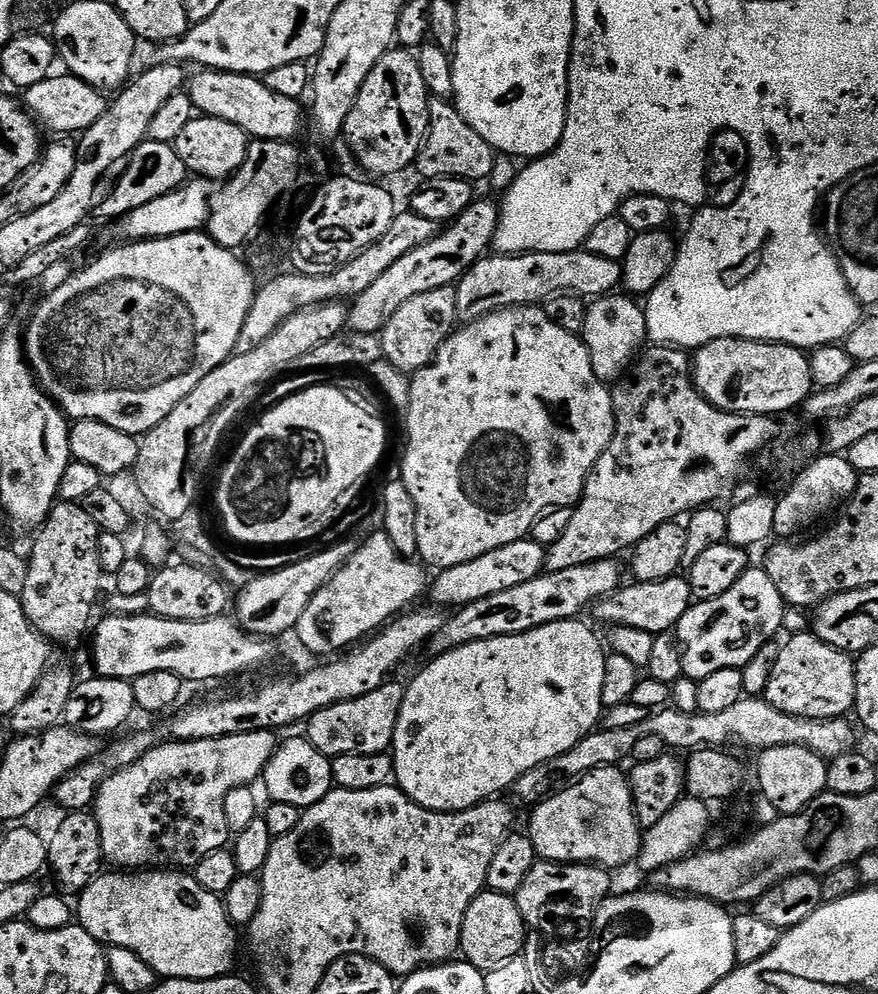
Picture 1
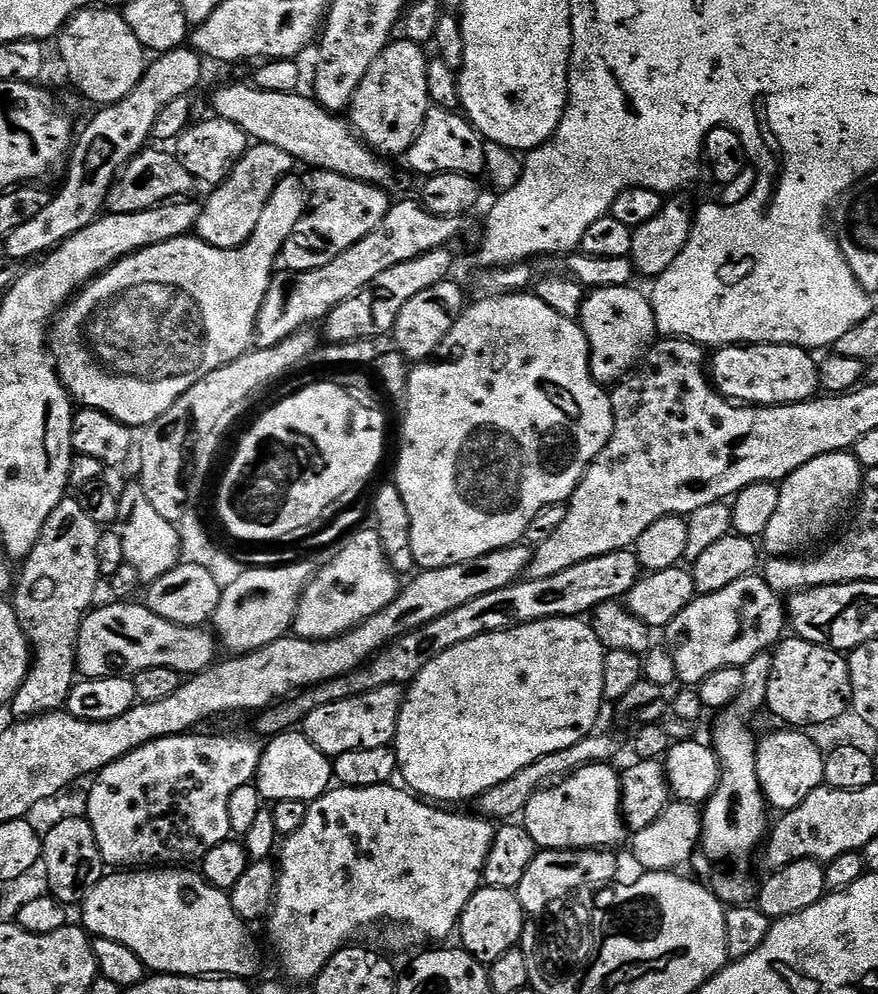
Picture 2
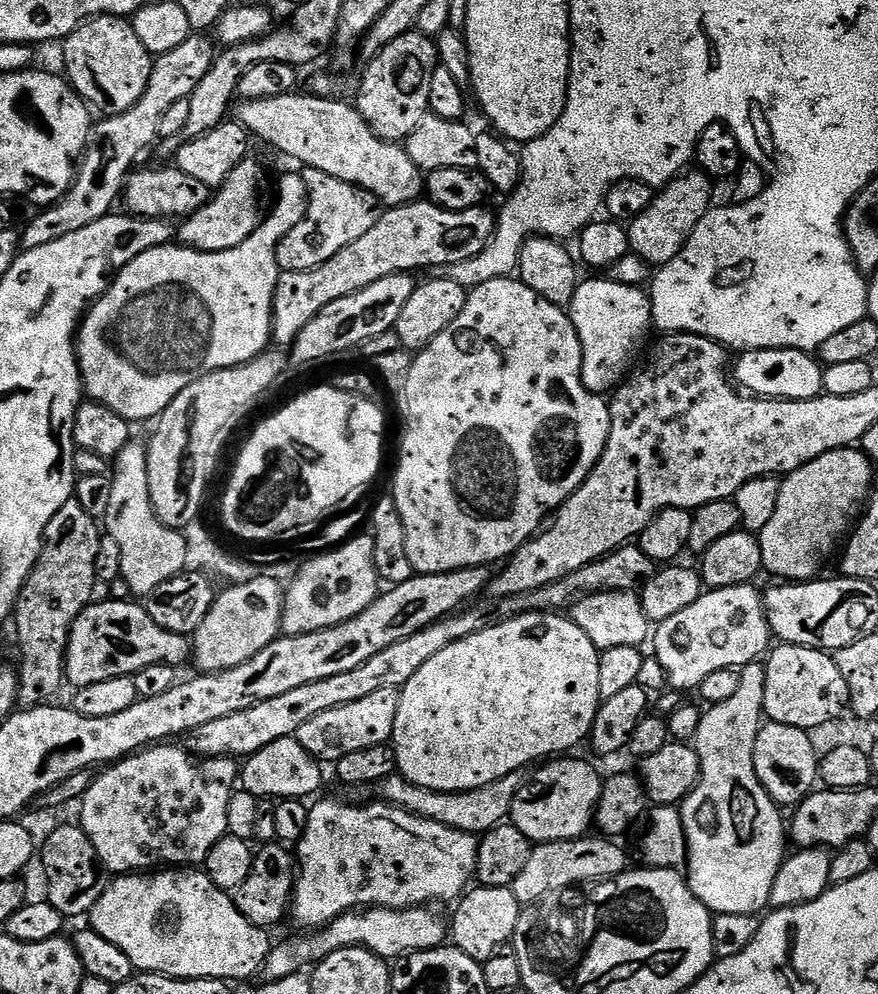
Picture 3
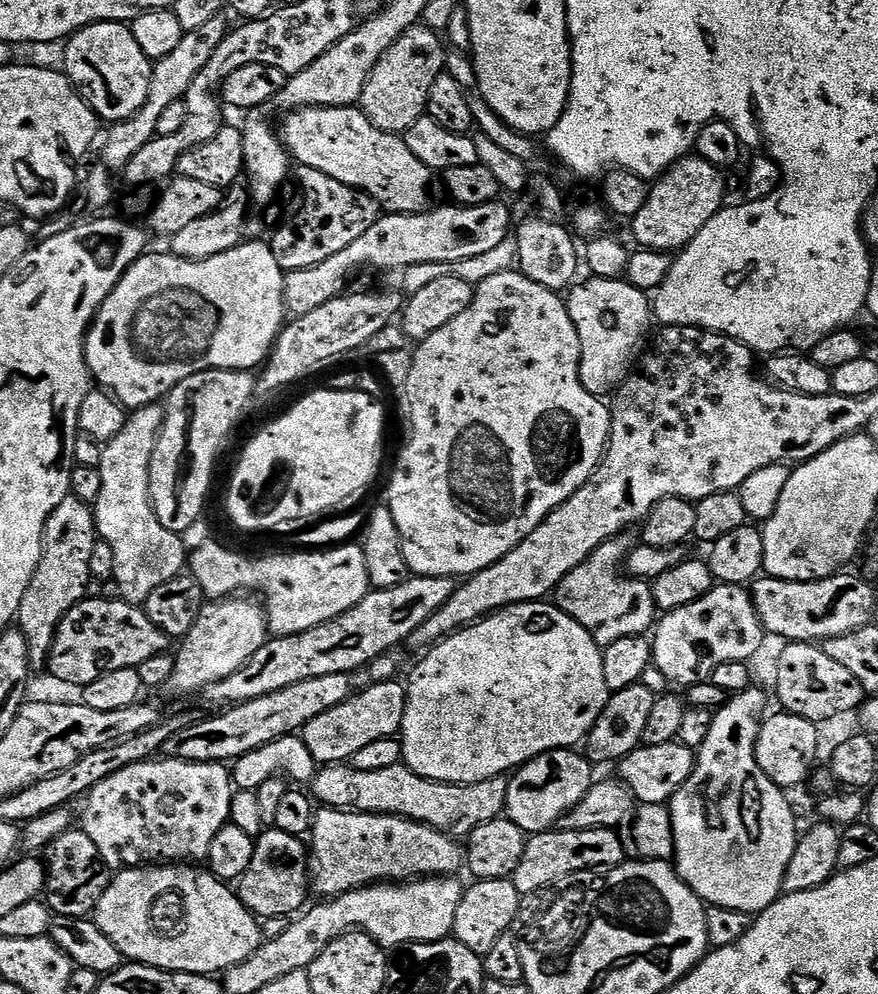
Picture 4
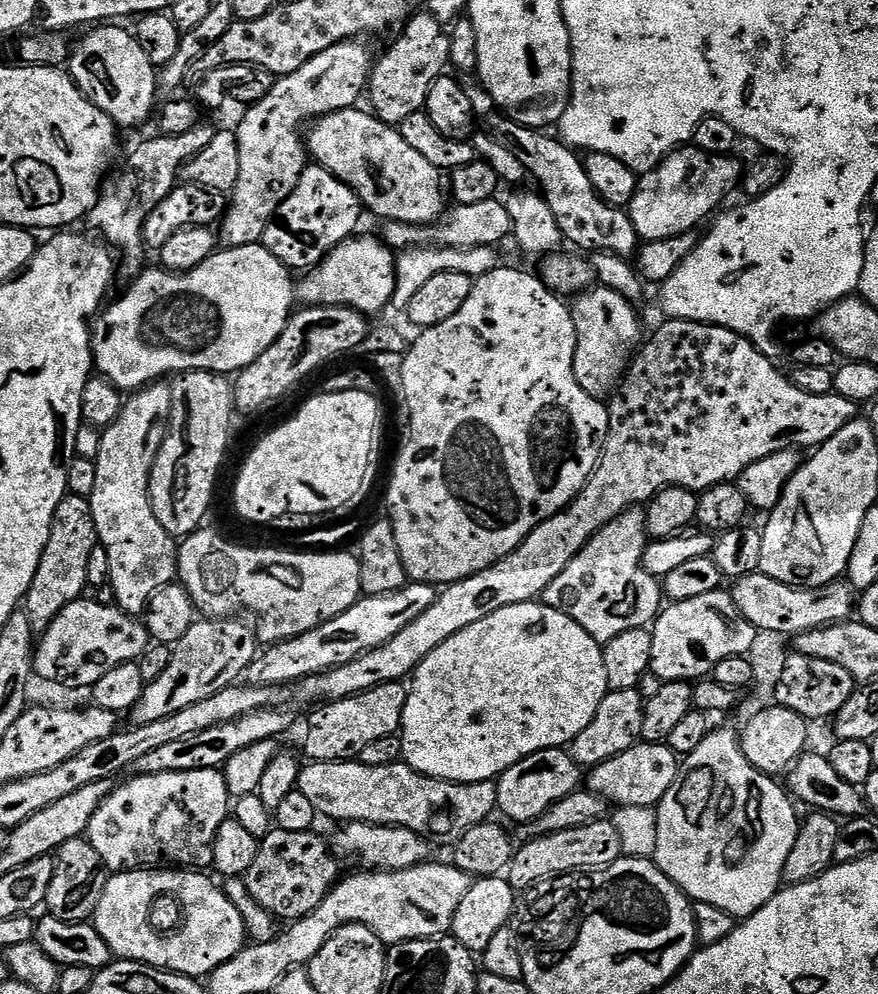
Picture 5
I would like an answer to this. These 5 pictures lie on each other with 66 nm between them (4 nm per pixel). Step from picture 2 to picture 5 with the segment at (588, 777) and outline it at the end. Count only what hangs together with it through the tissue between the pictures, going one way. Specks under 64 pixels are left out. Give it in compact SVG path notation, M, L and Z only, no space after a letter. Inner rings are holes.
M567 747L538 750L522 758L522 762L510 766L495 781L496 807L499 815L505 816L505 821L513 820L513 825L519 826L550 810L554 802L566 798L566 794L577 791L581 784L582 769L574 762Z

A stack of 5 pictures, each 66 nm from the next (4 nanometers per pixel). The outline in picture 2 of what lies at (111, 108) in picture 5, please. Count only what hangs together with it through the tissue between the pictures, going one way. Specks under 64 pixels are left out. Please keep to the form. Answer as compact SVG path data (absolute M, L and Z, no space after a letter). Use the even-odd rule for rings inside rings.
M93 6L76 13L58 33L60 60L76 88L96 106L117 104L138 86L146 67L146 49L134 38L119 11Z

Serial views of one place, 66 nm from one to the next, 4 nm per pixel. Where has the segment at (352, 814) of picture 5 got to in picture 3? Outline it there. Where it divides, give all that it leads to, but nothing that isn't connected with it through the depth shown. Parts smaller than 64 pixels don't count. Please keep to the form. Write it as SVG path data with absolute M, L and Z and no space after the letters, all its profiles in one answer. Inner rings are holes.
M523 771L511 772L486 786L478 786L478 790L466 790L465 792L439 792L438 790L426 790L414 782L405 780L399 774L387 776L378 784L381 801L397 804L408 812L414 812L427 820L442 822L444 826L483 834L494 826L505 823L512 815L512 803L516 792L524 785L526 776Z

